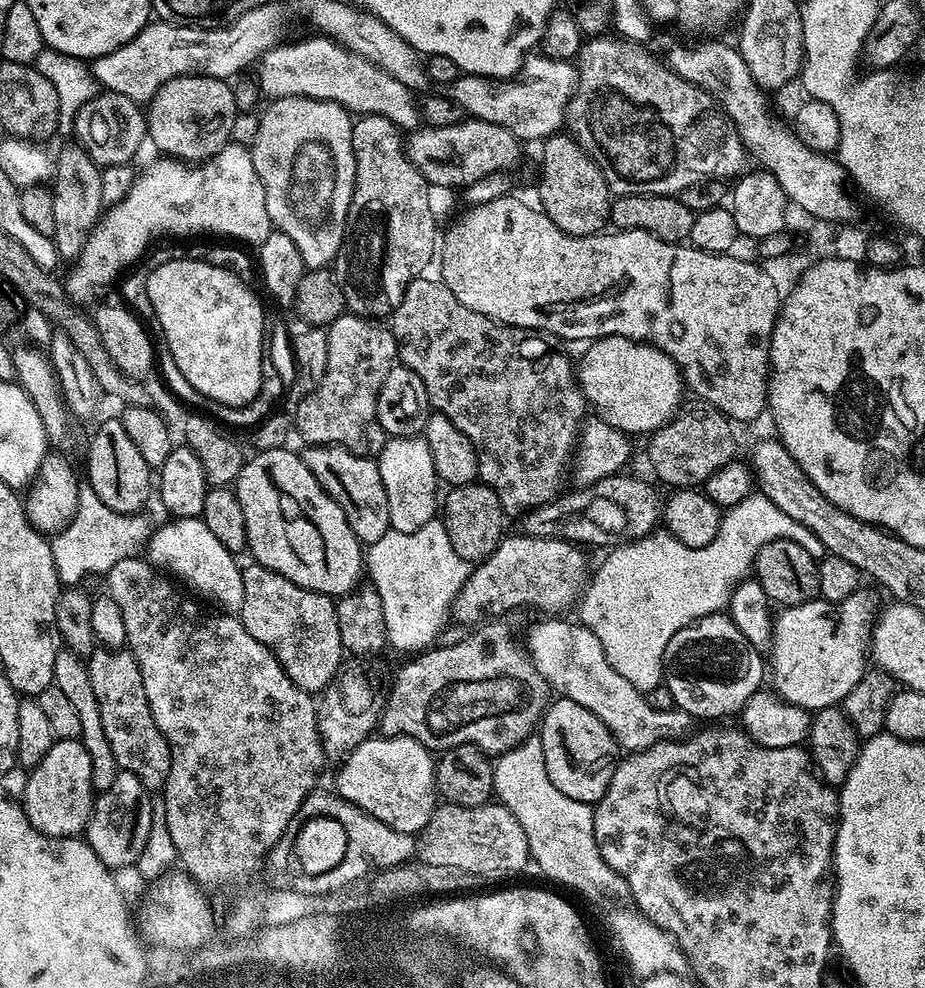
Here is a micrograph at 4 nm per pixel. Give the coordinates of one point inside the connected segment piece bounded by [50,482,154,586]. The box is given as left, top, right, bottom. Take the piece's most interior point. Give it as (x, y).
(97, 538)

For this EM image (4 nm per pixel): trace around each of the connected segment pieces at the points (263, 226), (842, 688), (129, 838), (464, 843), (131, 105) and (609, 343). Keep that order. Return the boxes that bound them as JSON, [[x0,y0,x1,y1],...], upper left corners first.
[[63,142,274,305],[770,590,878,710],[86,770,152,870],[418,802,531,871],[75,90,146,168],[574,336,682,434]]

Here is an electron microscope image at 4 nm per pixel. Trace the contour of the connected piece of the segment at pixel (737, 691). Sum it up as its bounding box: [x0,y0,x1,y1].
[663,614,766,722]

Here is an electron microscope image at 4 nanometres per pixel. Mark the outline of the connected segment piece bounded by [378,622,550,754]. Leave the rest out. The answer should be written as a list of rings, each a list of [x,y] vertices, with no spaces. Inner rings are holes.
[[[485,622],[469,632],[472,633],[457,644],[448,644],[445,648],[432,646],[413,655],[409,659],[412,661],[393,678],[392,689],[387,689],[386,692],[384,711],[380,713],[378,728],[383,735],[409,736],[429,750],[438,750],[440,742],[440,750],[473,744],[485,754],[499,754],[509,752],[537,731],[544,709],[550,703],[550,689],[536,669],[527,647],[521,641],[520,644],[516,641],[515,634],[509,632],[504,622]],[[490,680],[514,682],[518,686],[516,704],[502,712],[482,714],[468,722],[442,728],[444,716],[434,712],[442,708],[446,698],[450,698],[450,692],[462,684]],[[430,716],[440,722],[430,720]]]

